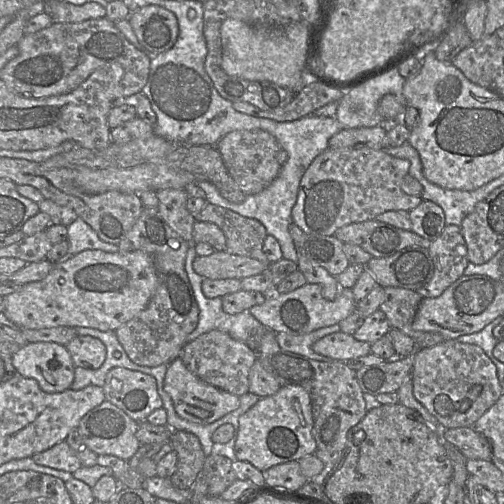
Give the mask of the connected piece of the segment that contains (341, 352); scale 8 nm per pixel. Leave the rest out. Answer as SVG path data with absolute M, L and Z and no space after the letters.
M342 331L328 334L312 345L312 349L321 355L336 361L347 361L371 353L371 344L359 341L353 335Z

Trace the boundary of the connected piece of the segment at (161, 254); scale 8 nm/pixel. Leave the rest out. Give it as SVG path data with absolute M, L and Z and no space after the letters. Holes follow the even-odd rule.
M144 207L140 217L125 238L119 243L120 253L127 253L140 250L153 259L157 286L148 305L130 321L119 327L115 333L119 343L124 348L130 360L140 366L156 367L162 364L170 364L173 360L181 357L183 347L185 346L187 336L192 333L198 325L199 307L195 295L185 271L185 259L189 245L193 243L186 242L177 232L175 232L162 218L158 207ZM175 239L180 246L177 250L172 249L168 241Z

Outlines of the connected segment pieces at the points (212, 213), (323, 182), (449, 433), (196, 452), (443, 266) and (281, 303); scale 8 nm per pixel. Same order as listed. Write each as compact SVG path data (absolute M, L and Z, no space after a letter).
M207 203L194 217L195 221L216 224L226 238L225 251L270 263L263 252L268 233L260 221L242 216L227 208Z
M327 148L310 164L300 181L297 201L292 208L292 220L305 233L333 236L341 227L368 220L386 211L411 211L422 201L420 196L404 193L401 188L403 178L408 174L410 162L387 154L383 149L370 148Z
M473 427L448 428L444 430L443 435L467 460L492 461L491 444Z
M173 431L170 442L177 454L176 471L170 482L177 489L190 490L203 469L206 455L198 437L188 431Z
M446 225L442 233L431 242L428 252L434 265L433 277L417 292L422 298L436 298L464 275L469 263L461 227Z
M306 283L285 294L270 294L262 305L249 309L252 316L267 329L275 333L283 332L291 335L308 334L319 328L338 324L356 309L356 301L352 289L341 289L334 300L326 300L322 296L322 289L318 284Z

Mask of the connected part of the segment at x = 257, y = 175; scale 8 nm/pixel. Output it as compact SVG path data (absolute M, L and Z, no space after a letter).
M261 129L230 132L218 141L216 147L229 174L246 196L257 194L268 187L282 168L277 160L280 145L274 136Z

